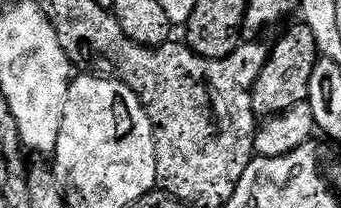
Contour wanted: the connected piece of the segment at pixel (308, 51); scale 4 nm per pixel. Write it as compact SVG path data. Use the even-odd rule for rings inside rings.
M297 21L294 27L287 28L285 36L277 44L272 44L269 56L267 57L267 63L263 65L263 71L259 73L259 77L253 86L254 113L259 117L268 117L306 102L309 98L309 90L311 89L311 73L315 69L318 58L319 52L315 45L315 36L312 35L311 29L304 21Z

